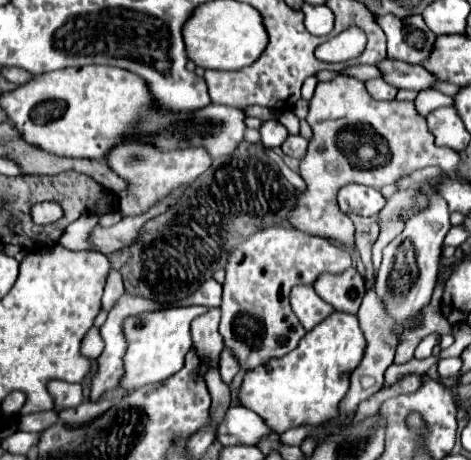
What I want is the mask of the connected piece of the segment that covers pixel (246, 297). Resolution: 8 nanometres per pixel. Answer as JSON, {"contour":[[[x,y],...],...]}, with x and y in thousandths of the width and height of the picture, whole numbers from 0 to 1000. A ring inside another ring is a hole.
{"contour":[[[561,491],[556,500],[544,500],[539,509],[531,509],[531,517],[510,526],[497,539],[497,548],[488,548],[488,565],[480,565],[480,578],[476,578],[480,609],[471,617],[476,635],[471,635],[471,665],[467,665],[471,670],[467,726],[476,730],[476,748],[493,757],[493,765],[501,770],[510,796],[518,804],[531,804],[561,791],[573,778],[594,778],[620,765],[633,752],[637,735],[650,726],[650,717],[616,670],[616,657],[611,657],[616,626],[628,617],[662,617],[675,596],[684,591],[713,596],[735,587],[739,578],[747,578],[743,552],[722,535],[713,535],[705,522],[671,509],[637,504],[624,496]]]}

